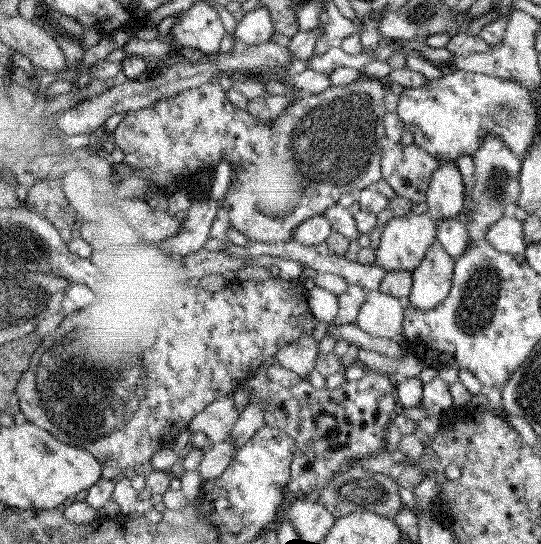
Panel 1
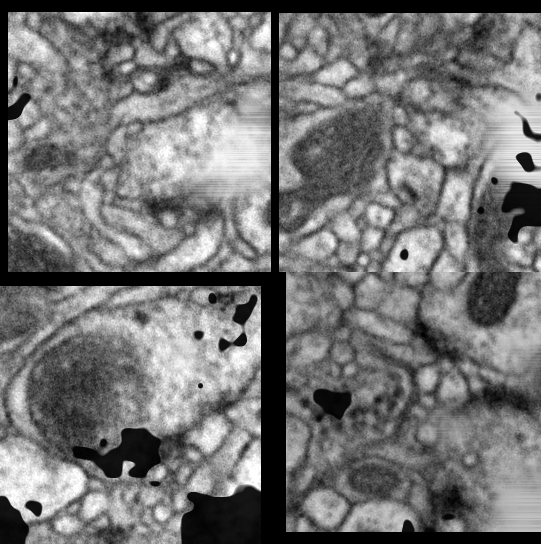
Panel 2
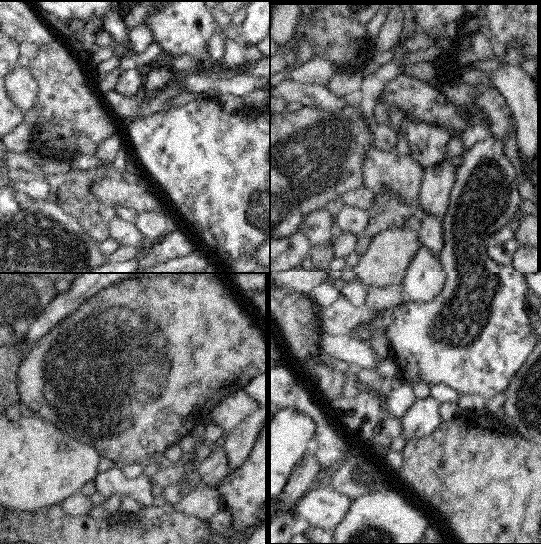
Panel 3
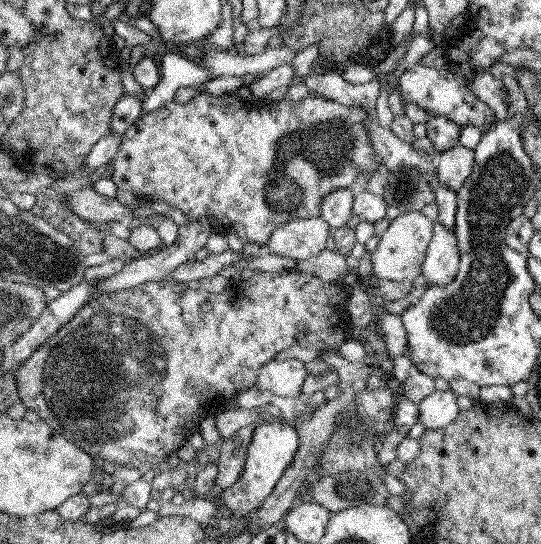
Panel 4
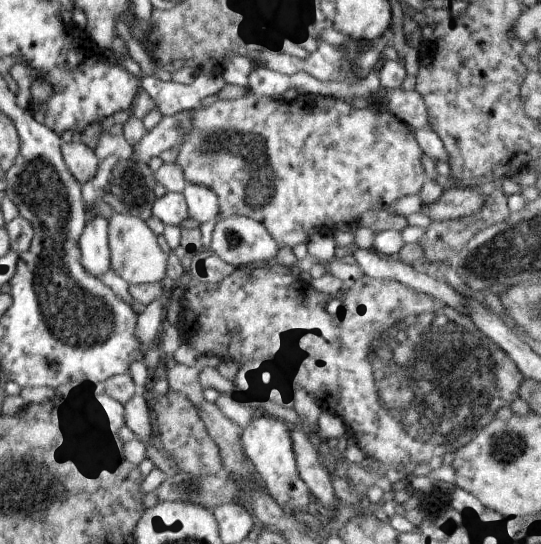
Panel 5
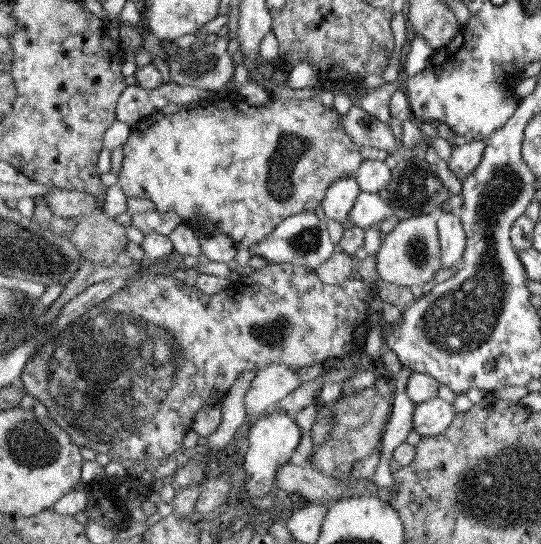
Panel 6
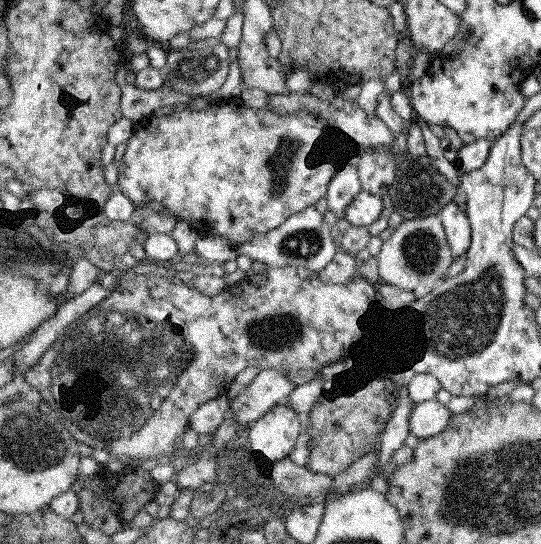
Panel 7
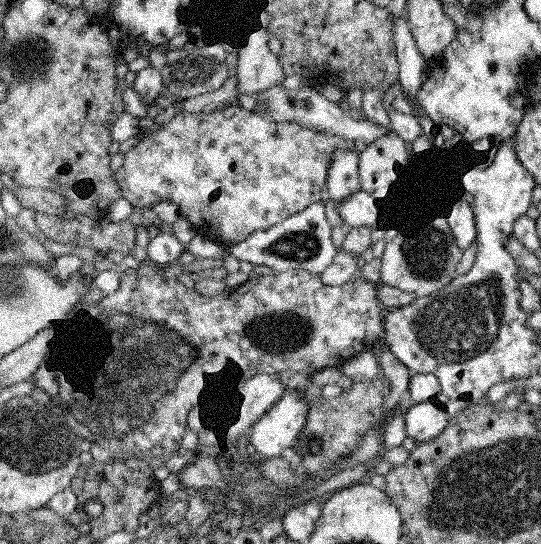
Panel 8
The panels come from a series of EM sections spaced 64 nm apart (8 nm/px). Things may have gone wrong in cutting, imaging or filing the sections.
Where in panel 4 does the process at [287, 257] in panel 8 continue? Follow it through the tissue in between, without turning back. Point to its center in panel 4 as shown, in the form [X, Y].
[300, 240]

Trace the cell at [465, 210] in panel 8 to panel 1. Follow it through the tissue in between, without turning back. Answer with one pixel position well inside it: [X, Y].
[433, 279]

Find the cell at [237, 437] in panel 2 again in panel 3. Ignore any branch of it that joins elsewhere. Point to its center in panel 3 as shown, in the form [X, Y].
[240, 443]

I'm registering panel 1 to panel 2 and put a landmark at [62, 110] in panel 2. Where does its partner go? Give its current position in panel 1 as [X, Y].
[55, 98]

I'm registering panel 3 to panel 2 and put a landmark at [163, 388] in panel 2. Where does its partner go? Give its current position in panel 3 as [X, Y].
[182, 365]

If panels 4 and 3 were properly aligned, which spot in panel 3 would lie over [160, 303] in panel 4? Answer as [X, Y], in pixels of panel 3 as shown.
[171, 292]

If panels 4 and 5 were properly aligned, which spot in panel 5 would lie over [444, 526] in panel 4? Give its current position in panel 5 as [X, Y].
[96, 526]

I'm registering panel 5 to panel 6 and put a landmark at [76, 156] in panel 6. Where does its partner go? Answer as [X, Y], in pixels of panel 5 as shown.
[464, 156]

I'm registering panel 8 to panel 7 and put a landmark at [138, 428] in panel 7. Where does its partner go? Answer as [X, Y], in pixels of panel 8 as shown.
[138, 428]

